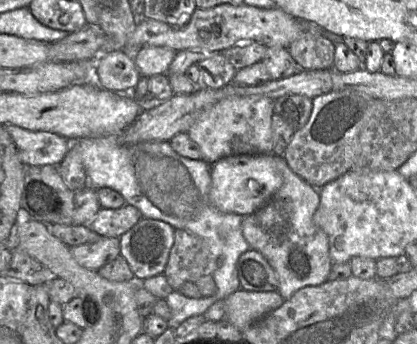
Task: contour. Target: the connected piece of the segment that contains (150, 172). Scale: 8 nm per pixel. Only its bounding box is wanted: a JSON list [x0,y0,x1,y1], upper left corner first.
[74,135,250,326]

